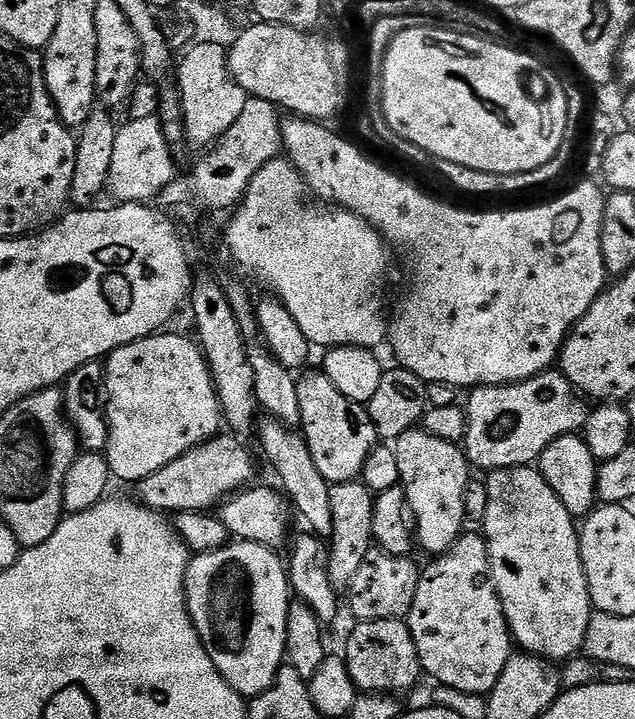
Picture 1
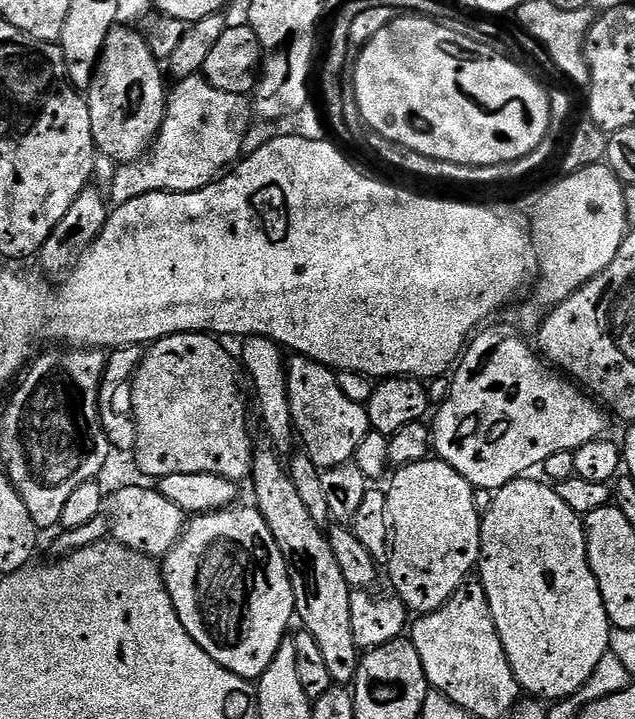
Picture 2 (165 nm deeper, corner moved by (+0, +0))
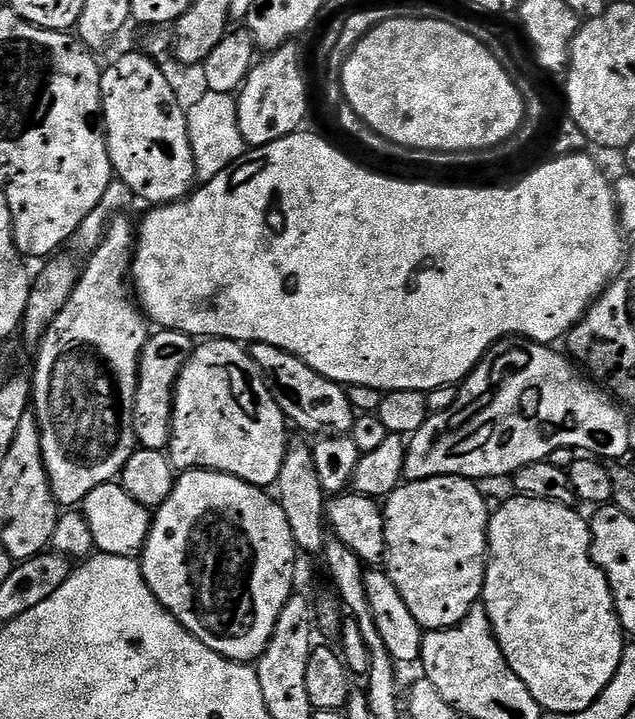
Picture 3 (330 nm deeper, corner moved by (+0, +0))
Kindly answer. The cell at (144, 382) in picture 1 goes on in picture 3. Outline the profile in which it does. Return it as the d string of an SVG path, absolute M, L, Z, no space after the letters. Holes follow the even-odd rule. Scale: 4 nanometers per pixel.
M208 338L193 347L187 360L184 361L184 365L180 368L179 376L176 378L176 390L172 394L172 431L168 434L166 455L173 469L191 470L194 468L205 468L211 472L221 472L222 474L230 474L234 478L242 478L247 484L253 484L255 488L268 490L275 485L278 474L282 470L284 451L287 450L290 443L288 428L290 429L289 421L286 419L284 411L278 406L278 402L274 402L274 398L270 394L270 390L266 386L258 366L254 366L251 351L245 345L235 340Z

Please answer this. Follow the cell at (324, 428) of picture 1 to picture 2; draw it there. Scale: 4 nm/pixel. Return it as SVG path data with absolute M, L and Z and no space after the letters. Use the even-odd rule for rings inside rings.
M293 355L287 361L287 366L292 426L299 443L300 440L304 443L301 444L303 451L307 452L317 468L321 470L355 461L358 445L362 442L362 438L366 438L366 434L370 430L367 407L358 402L350 402L350 398L346 398L346 394L342 394L339 375L325 364L319 364L316 360L308 360L305 356Z

